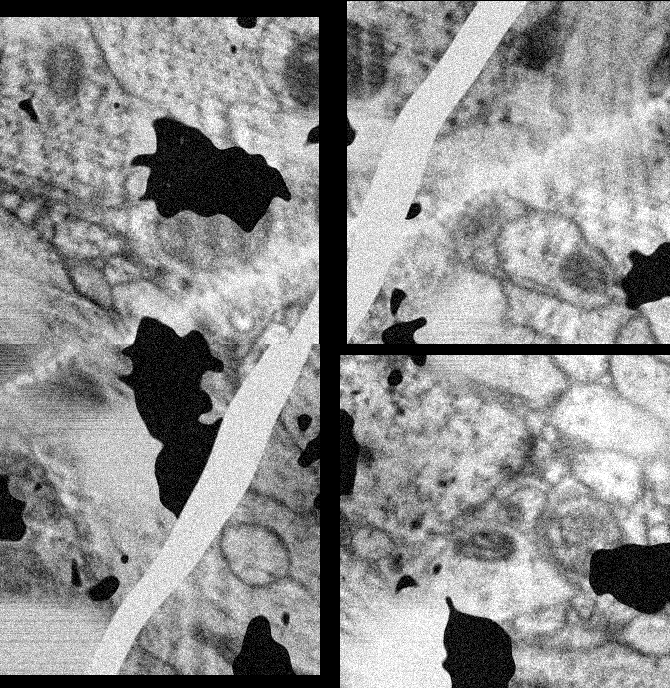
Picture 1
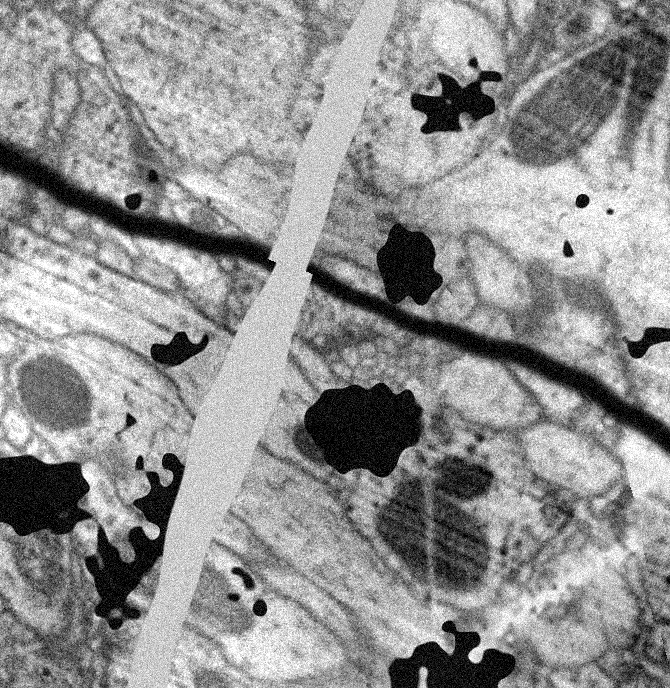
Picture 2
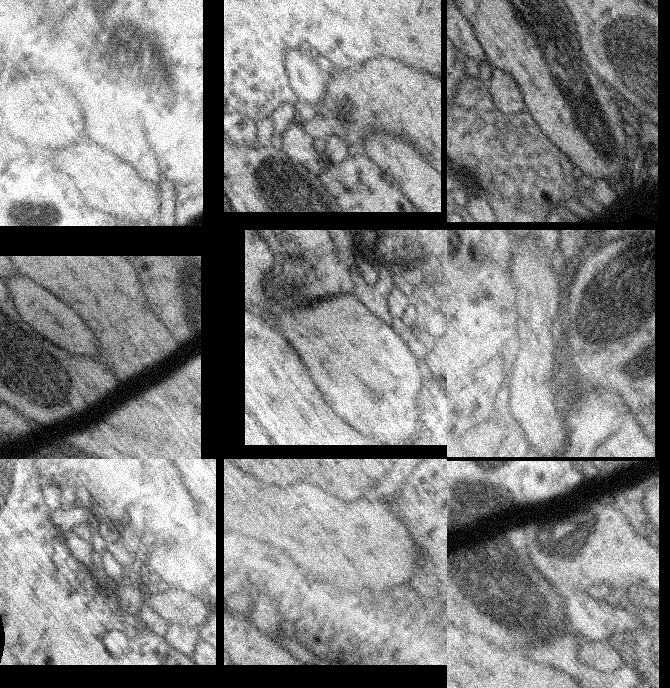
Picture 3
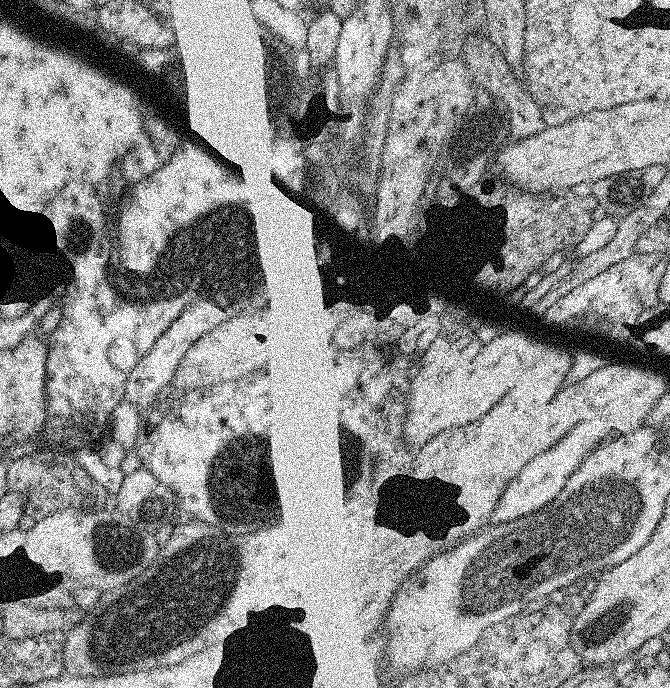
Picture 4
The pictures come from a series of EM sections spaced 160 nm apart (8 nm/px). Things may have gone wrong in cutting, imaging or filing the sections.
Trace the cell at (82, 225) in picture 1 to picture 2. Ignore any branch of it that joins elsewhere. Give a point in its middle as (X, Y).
(201, 282)

